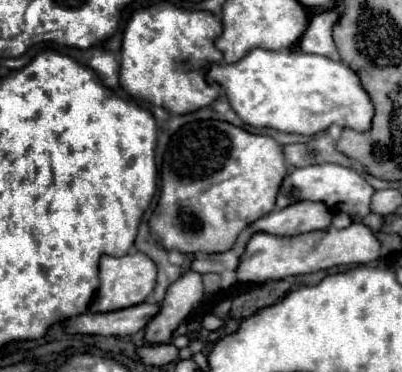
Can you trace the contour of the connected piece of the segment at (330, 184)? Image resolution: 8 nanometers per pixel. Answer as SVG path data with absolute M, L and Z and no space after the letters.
M321 163L321 165L301 167L289 173L281 183L281 189L277 195L277 207L283 209L299 201L313 201L313 203L325 203L329 209L335 209L335 211L345 211L353 221L363 221L371 213L373 193L375 189L355 169L343 167L337 163Z

